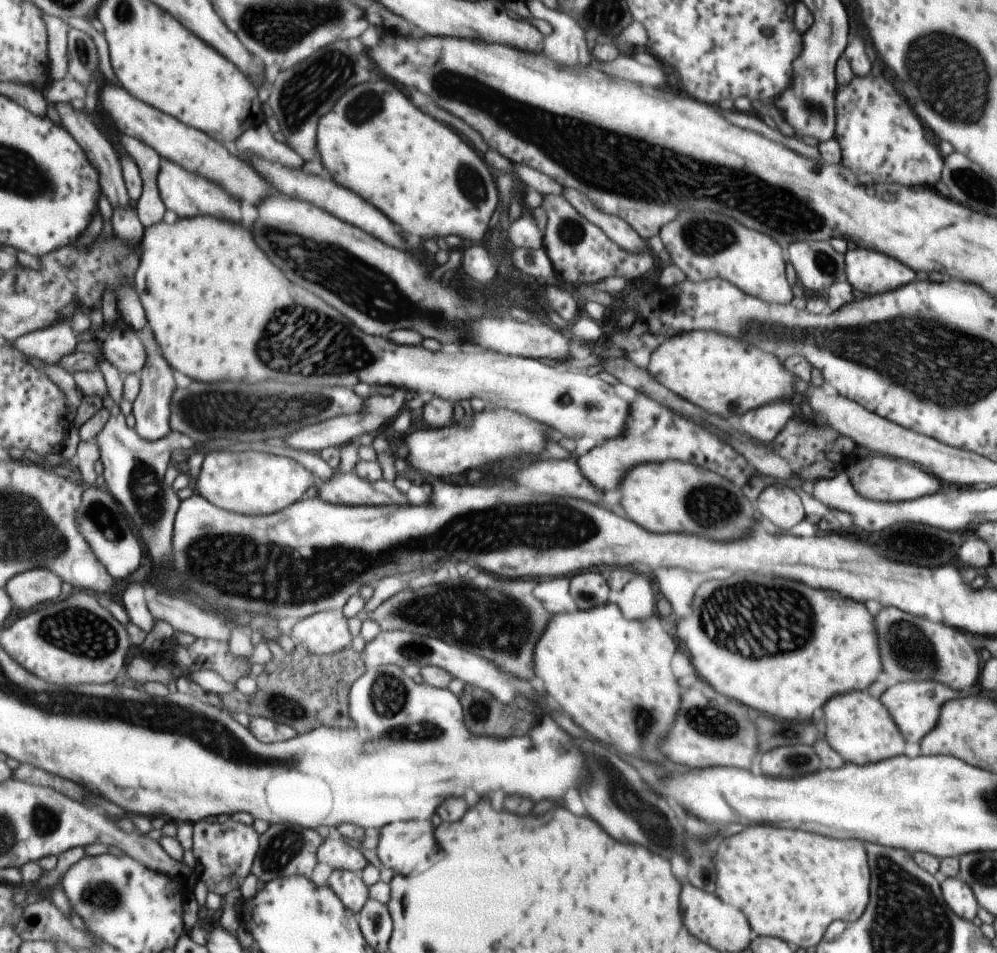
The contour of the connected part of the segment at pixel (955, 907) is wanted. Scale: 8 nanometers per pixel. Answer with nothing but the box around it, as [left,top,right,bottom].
[940,877,977,920]

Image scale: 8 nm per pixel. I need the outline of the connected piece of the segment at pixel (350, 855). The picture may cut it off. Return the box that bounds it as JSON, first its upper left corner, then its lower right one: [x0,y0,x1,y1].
[318,832,367,874]

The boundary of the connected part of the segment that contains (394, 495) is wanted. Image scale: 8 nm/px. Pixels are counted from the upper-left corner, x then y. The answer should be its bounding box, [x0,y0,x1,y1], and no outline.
[319,469,409,506]

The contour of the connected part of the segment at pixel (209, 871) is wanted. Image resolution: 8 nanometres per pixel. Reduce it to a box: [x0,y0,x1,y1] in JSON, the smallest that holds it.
[194,820,261,896]

